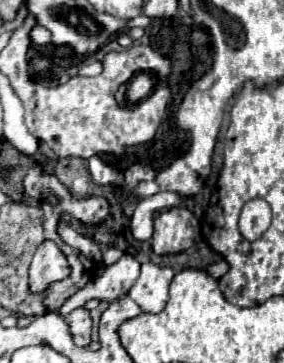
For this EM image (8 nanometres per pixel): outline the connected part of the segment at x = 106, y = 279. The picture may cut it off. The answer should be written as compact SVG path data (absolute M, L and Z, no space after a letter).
M123 254L115 264L107 266L101 276L93 278L85 288L81 288L75 296L71 296L57 312L65 316L71 310L83 306L91 298L103 300L103 302L117 300L119 296L131 290L131 286L139 278L139 270L141 270L141 264L131 254Z

